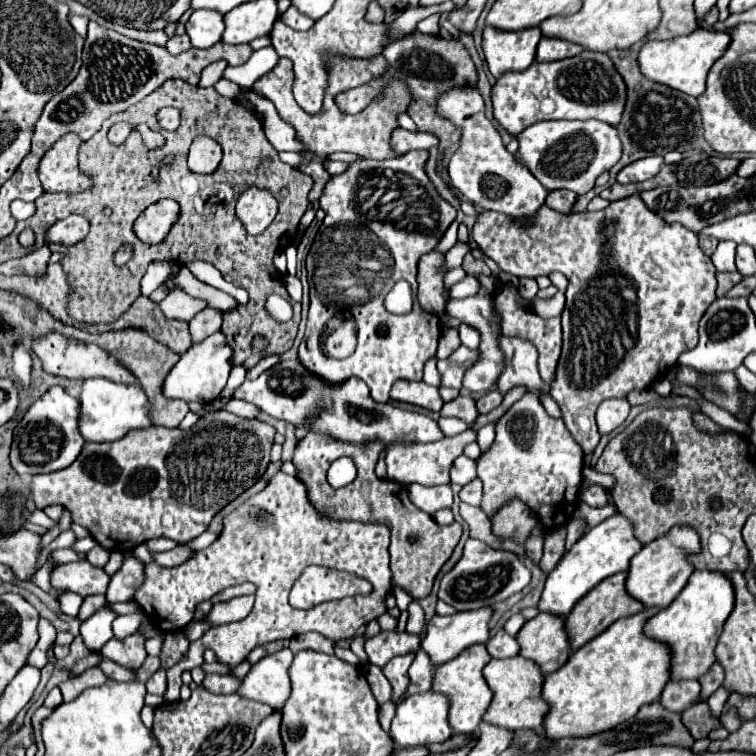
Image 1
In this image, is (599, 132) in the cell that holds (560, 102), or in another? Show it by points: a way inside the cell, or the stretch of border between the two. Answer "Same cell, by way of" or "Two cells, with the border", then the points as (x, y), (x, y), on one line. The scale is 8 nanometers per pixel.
Two cells, with the border (517, 138), (522, 131), (531, 127), (534, 123), (549, 120), (585, 121), (595, 119), (616, 128)

